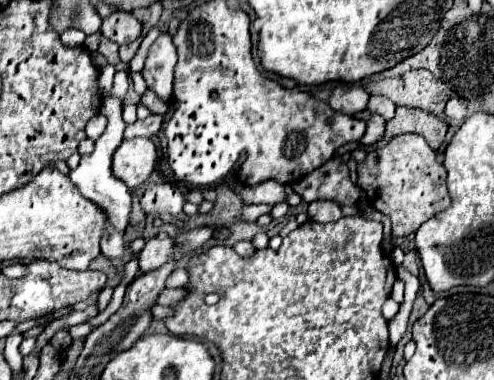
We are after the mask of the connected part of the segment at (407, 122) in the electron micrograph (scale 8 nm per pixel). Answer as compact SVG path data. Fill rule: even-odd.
M397 107L395 117L387 123L385 127L385 137L377 143L379 147L385 145L391 137L401 135L401 133L419 133L425 137L425 141L433 147L439 149L439 145L445 141L447 133L447 123L423 109L411 109L411 107Z

